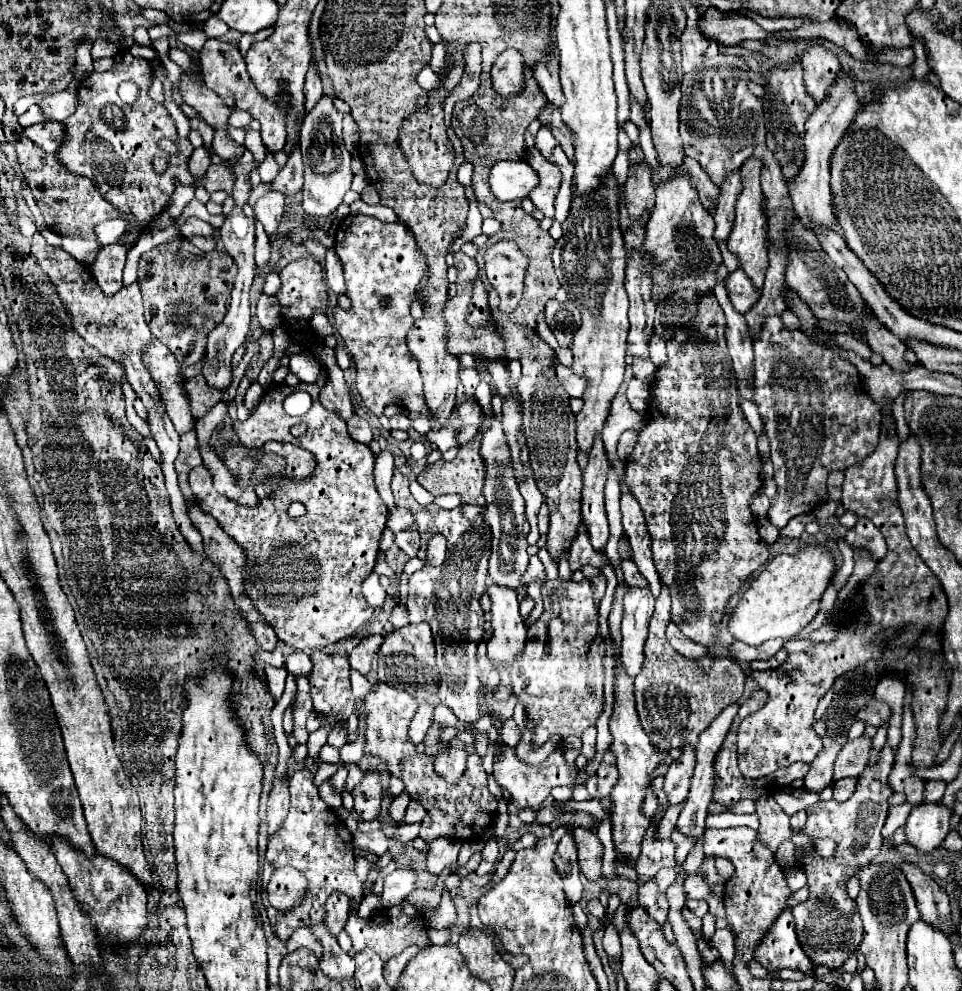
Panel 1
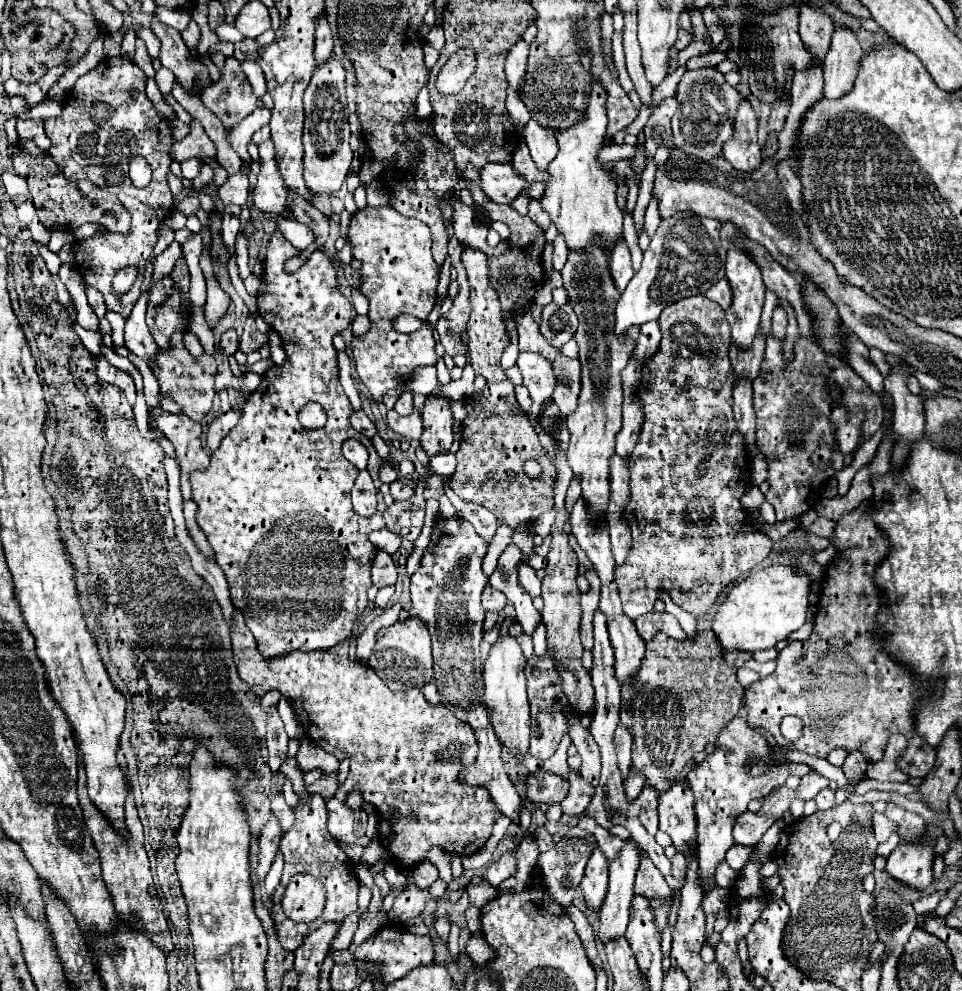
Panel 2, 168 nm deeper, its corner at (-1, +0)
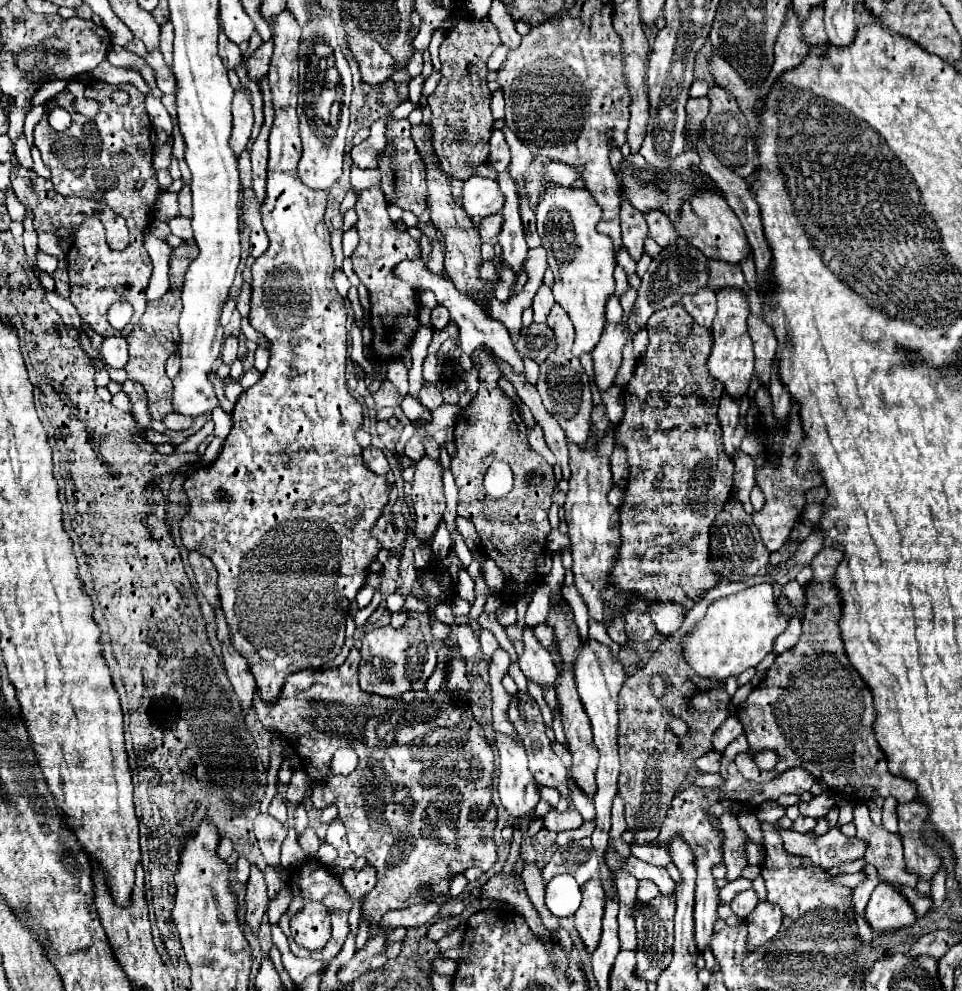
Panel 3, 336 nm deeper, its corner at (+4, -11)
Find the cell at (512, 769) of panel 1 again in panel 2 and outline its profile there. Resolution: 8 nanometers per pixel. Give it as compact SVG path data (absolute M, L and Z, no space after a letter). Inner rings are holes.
M551 772L531 774L527 780L527 798L535 804L559 804L567 794L569 784Z

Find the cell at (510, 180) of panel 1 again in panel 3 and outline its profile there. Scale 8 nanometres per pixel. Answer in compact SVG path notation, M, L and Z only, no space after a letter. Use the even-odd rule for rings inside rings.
M470 177L462 187L462 207L472 219L484 219L502 211L504 193L498 181L486 177Z

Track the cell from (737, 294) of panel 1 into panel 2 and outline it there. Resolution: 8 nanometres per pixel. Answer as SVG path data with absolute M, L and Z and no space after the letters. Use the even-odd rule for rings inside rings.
M725 278L719 280L717 284L713 284L713 288L709 288L709 290L705 292L705 296L707 296L709 300L717 302L723 310L727 310L729 304L731 304L731 288L729 288L729 282L727 282Z

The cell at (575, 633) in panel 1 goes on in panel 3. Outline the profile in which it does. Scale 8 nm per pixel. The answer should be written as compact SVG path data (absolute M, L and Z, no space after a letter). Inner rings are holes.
M528 693L514 695L512 701L510 701L510 707L508 707L508 719L514 725L514 729L520 733L520 737L524 739L524 747L528 751L528 761L530 761L530 771L532 771L536 783L558 789L562 795L566 795L570 807L574 807L572 801L570 801L570 797L568 797L568 769L564 767L564 763L560 761L560 757L554 755L552 743L546 737L544 719L542 719L542 711L540 711L538 703Z

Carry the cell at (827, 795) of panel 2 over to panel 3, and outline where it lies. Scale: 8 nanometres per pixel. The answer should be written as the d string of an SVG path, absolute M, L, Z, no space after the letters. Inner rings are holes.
M800 815L800 817L794 821L792 829L798 831L798 833L808 833L808 831L814 829L816 823L818 823L818 819L814 819L814 817L806 817L806 815Z

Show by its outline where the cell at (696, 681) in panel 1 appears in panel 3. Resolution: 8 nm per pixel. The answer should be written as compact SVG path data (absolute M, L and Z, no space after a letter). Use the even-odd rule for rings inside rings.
M722 581L716 589L708 591L708 595L704 595L704 599L686 615L680 629L673 635L670 635L661 643L654 651L648 663L629 677L623 684L619 692L618 715L618 747L620 747L620 777L618 777L618 791L626 803L626 823L628 829L634 833L638 845L646 845L650 841L654 841L660 833L662 821L666 811L670 809L670 801L672 795L676 795L676 791L682 789L688 771L692 769L692 765L696 763L698 757L702 757L704 753L712 751L712 735L716 733L716 729L730 717L730 695L726 693L724 681L720 679L704 679L700 675L696 675L696 671L692 671L692 667L688 665L688 661L684 659L684 651L682 651L682 639L688 635L694 626L706 615L706 609L712 601L718 601L724 595L734 593L734 585L732 581ZM653 675L660 675L663 681L670 681L670 687L665 687L664 697L656 699L656 695L650 688L650 680ZM670 719L682 719L688 723L688 733L678 737L672 729L670 729Z

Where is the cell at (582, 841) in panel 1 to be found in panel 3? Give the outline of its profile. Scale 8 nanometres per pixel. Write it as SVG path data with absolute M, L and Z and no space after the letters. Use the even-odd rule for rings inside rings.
M594 877L586 885L582 885L582 905L574 913L574 925L590 953L596 949L596 945L600 941L604 901L606 901L606 893L604 893L602 881L598 877Z

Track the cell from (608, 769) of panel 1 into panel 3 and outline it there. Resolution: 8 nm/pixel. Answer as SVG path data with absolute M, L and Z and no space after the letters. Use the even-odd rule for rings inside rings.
M566 809L566 811L548 811L548 815L544 817L544 827L548 831L568 831L568 829L574 829L574 827L580 827L582 825L582 815L576 811L576 809Z

